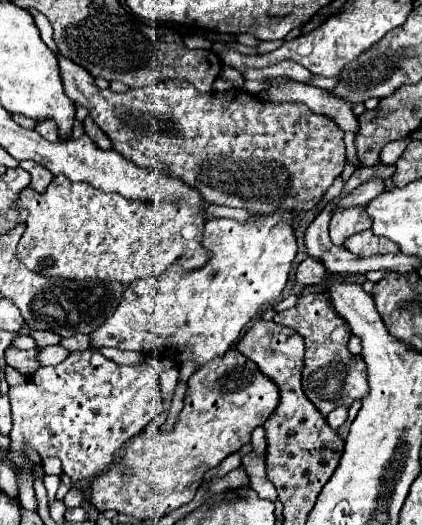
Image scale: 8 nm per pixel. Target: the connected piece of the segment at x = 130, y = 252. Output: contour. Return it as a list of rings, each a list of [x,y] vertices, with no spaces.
[[[55,176],[41,194],[33,188],[21,190],[17,206],[29,210],[17,256],[29,270],[45,276],[111,278],[127,284],[137,278],[159,276],[171,264],[197,270],[209,260],[201,244],[203,216],[169,198],[139,202],[101,192],[87,182],[69,182],[65,176]]]

